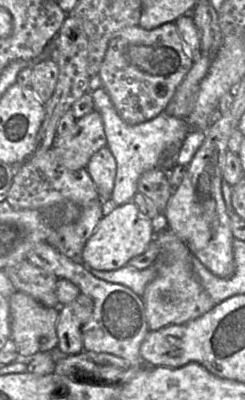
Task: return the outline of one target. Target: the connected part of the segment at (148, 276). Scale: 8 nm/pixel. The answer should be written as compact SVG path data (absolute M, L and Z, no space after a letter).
M157 262L146 269L136 269L131 266L123 266L117 270L99 271L84 265L96 278L110 283L124 285L130 288L138 296L142 296L147 285L157 276Z

